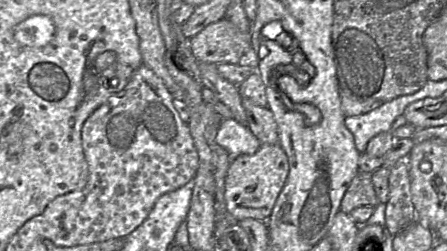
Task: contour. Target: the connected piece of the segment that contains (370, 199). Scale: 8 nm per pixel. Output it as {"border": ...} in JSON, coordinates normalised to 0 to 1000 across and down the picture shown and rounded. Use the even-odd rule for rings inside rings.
{"border":[[[801,681],[763,797],[758,837],[783,853],[799,825],[828,821],[837,829],[848,809],[832,733],[832,689]]]}

